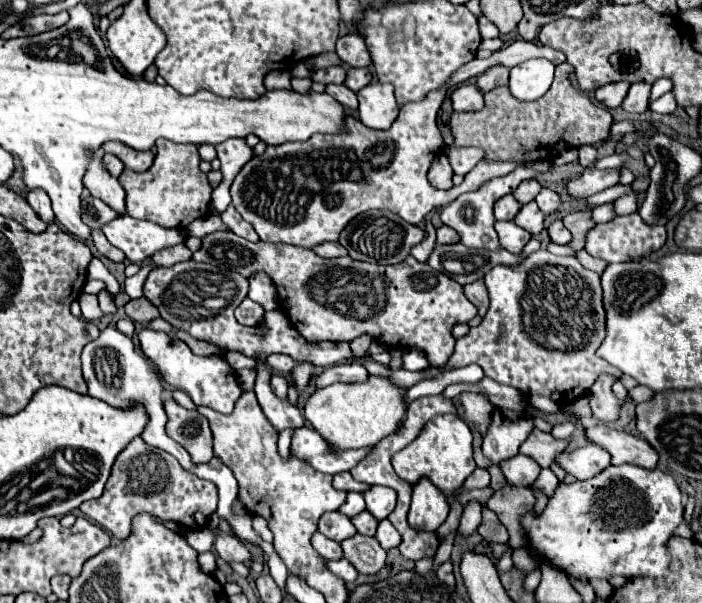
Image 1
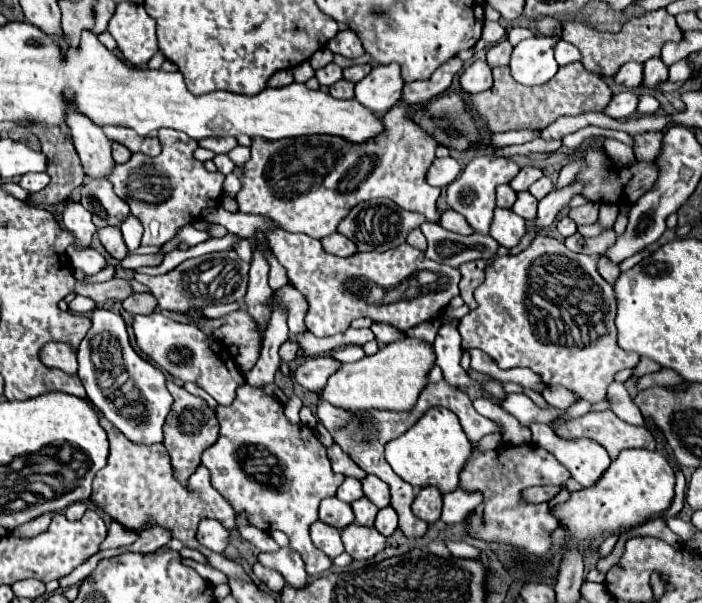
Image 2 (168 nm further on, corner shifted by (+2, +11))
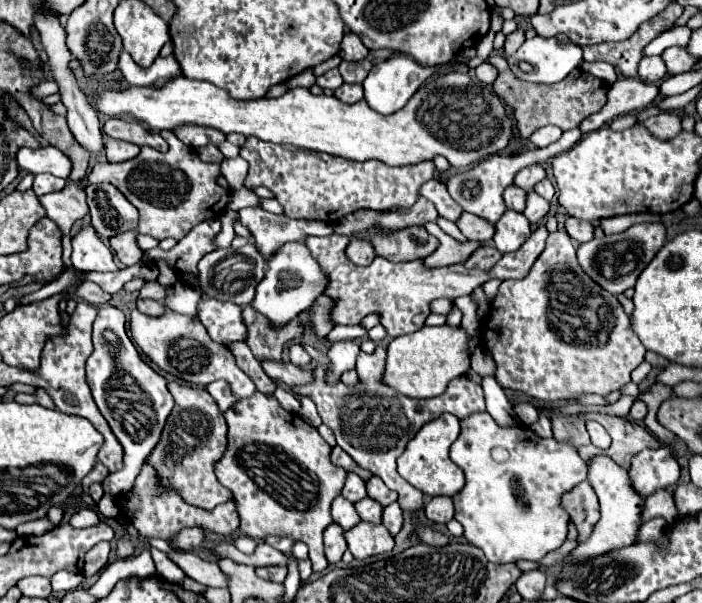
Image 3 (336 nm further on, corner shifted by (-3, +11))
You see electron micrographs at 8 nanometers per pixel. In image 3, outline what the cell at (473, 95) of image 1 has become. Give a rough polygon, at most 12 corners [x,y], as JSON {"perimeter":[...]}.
{"perimeter":[[481,63],[475,75],[481,83],[493,85],[497,69]]}

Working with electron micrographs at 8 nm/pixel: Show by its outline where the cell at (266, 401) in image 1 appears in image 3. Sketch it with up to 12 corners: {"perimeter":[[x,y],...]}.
{"perimeter":[[245,207],[239,221],[267,259],[287,241],[331,235],[323,221],[289,219]]}

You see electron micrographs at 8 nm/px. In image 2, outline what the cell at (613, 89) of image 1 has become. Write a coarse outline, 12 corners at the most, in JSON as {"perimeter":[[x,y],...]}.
{"perimeter":[[642,63],[622,65],[614,81],[628,87],[642,83]]}

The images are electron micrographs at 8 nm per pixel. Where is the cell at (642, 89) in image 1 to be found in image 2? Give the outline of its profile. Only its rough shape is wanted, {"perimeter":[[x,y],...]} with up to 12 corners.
{"perimeter":[[662,57],[644,63],[644,85],[668,81],[668,65]]}

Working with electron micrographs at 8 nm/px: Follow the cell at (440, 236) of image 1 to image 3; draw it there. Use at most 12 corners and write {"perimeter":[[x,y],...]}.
{"perimeter":[[471,213],[457,219],[467,239],[491,241],[495,227]]}

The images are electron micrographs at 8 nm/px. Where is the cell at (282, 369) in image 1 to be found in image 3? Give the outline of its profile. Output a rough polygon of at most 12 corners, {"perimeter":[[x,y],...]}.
{"perimeter":[[297,343],[289,345],[291,363],[305,367],[311,357]]}

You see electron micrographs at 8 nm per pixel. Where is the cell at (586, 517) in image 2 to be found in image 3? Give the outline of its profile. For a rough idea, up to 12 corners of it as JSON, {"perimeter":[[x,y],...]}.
{"perimeter":[[669,447],[631,459],[629,477],[641,497],[679,483]]}

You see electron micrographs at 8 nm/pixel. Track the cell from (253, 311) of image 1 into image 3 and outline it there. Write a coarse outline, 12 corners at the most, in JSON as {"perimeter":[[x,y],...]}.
{"perimeter":[[175,283],[165,307],[175,313],[197,315],[199,289]]}

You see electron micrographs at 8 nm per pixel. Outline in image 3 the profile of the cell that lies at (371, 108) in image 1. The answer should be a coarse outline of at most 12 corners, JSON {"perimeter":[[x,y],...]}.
{"perimeter":[[397,55],[363,81],[365,101],[381,115],[399,111],[439,67]]}

